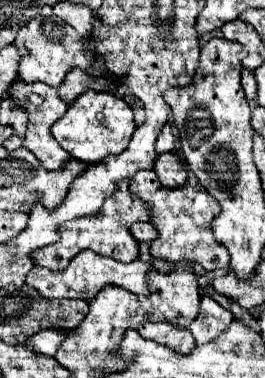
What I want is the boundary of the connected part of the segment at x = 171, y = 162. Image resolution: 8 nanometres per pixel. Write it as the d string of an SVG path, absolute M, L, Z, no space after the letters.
M162 153L158 155L154 163L154 171L160 179L160 183L168 189L182 187L188 179L188 169L186 163L176 155L176 153Z

